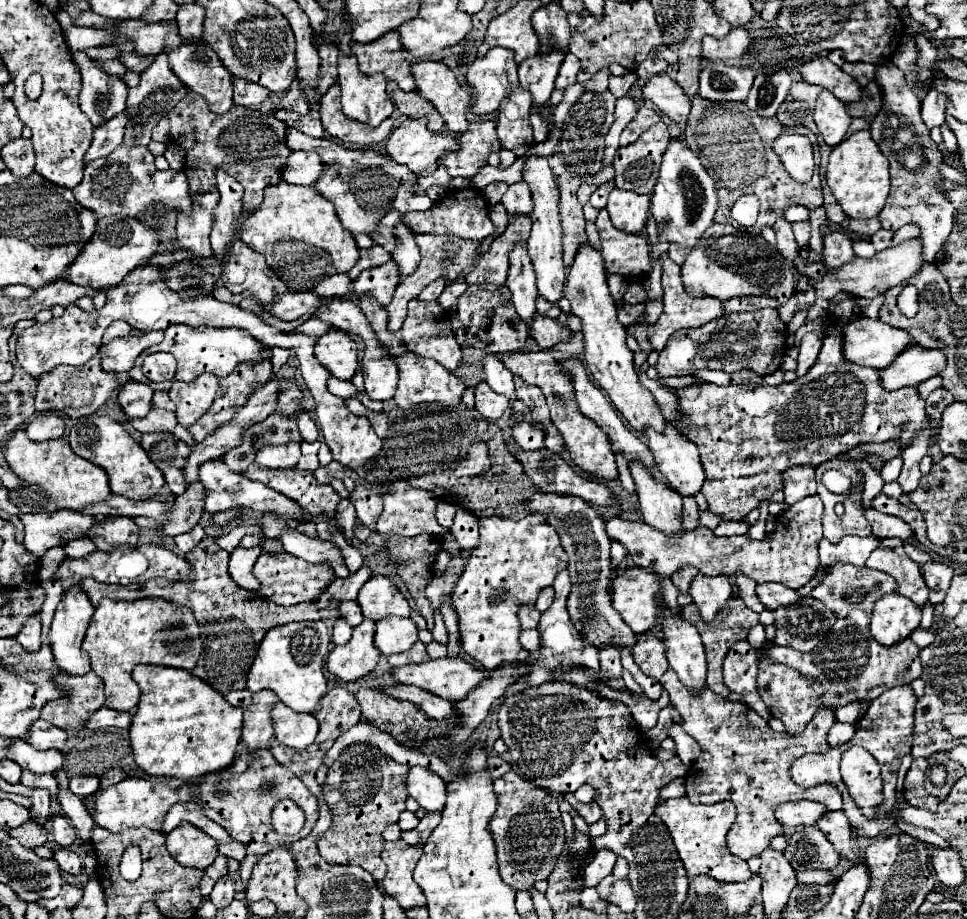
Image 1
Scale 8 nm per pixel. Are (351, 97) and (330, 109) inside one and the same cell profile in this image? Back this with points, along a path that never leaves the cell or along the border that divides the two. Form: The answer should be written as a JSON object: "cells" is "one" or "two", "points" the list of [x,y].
{"cells":"two","points":[[337,83],[340,86],[342,112],[346,115],[346,118],[362,123],[367,129],[376,129],[380,127],[380,124],[385,119],[391,118]]}

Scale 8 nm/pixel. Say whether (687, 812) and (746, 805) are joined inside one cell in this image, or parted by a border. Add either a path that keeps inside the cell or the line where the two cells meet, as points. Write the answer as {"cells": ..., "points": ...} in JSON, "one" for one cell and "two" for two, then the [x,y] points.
{"cells":"two","points":[[686,796],[694,804],[706,804],[708,802],[715,804],[724,800],[734,803],[736,819],[727,833],[726,844],[733,855],[747,861]]}

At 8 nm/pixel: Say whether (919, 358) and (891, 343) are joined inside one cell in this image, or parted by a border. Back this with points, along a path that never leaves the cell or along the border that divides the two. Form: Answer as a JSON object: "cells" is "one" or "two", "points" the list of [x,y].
{"cells":"two","points":[[879,370],[888,367],[895,360],[895,357],[905,350],[905,347],[914,344]]}

